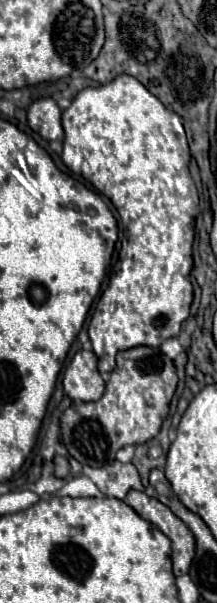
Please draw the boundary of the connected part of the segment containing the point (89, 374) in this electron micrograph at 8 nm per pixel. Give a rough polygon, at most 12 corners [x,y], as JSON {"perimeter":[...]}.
{"perimeter":[[81,350],[63,374],[71,400],[93,402],[105,382],[93,352]]}

